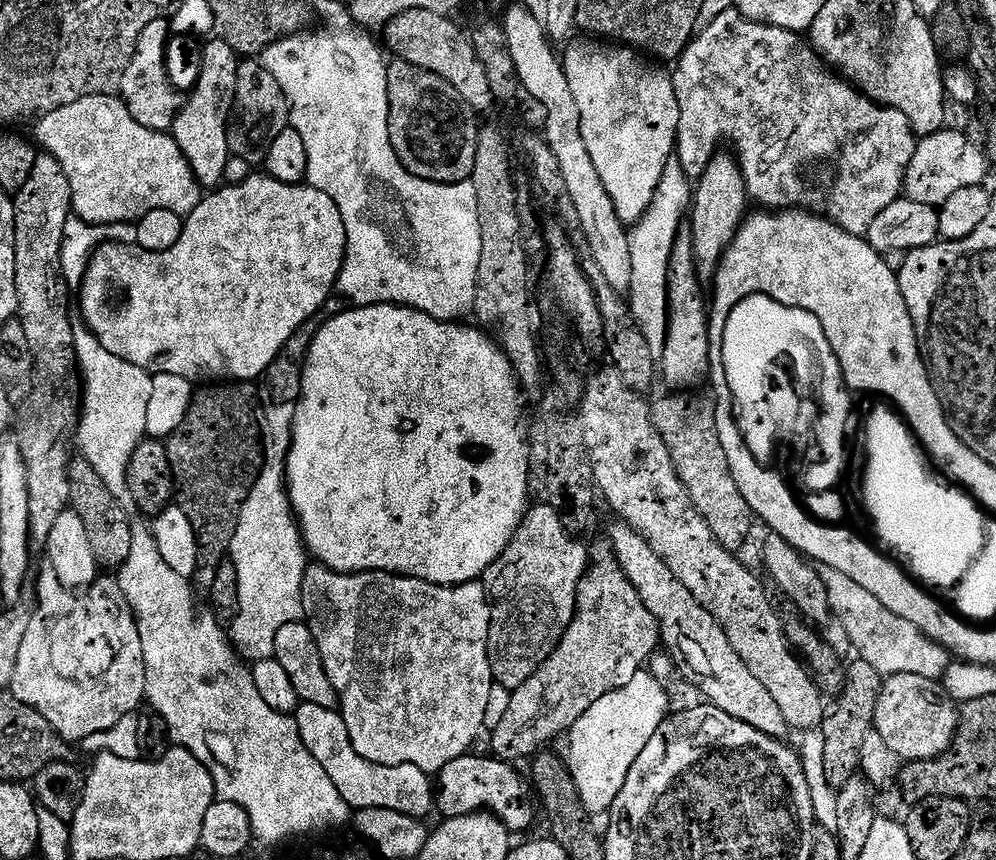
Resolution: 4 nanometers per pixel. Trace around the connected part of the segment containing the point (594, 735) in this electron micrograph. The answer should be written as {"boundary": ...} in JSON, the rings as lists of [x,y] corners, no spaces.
{"boundary":[[[642,670],[634,674],[626,686],[598,698],[598,702],[594,702],[567,733],[568,769],[589,817],[603,817],[611,810],[614,798],[618,798],[618,790],[622,790],[626,782],[626,774],[630,774],[630,766],[638,762],[638,754],[646,750],[646,742],[654,738],[654,730],[658,730],[669,715],[668,692],[664,688],[667,687],[651,671]]]}

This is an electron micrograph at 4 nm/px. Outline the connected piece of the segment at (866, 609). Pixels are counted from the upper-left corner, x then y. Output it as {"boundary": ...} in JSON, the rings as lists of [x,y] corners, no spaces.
{"boundary":[[[831,571],[825,577],[825,585],[827,607],[832,610],[843,632],[858,650],[859,659],[870,663],[885,678],[900,673],[918,674],[934,681],[942,679],[952,659],[948,649],[933,643],[912,622],[888,610],[874,594],[846,577],[846,574]]]}

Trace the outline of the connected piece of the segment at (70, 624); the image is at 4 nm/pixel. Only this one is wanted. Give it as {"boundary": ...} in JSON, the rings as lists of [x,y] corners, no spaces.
{"boundary":[[[47,574],[41,578],[40,585],[35,585],[34,591],[37,608],[22,638],[22,647],[18,649],[18,666],[14,666],[10,689],[12,695],[38,710],[38,714],[42,714],[42,718],[69,742],[82,742],[133,715],[136,707],[146,700],[146,670],[136,615],[122,594],[119,579],[100,578],[87,590],[79,592],[64,588],[56,576]]]}

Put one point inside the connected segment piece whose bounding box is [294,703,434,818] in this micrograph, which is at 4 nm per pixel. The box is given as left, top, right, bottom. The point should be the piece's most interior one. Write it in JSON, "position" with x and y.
{"position":[362,784]}

